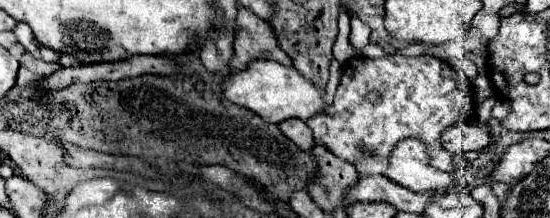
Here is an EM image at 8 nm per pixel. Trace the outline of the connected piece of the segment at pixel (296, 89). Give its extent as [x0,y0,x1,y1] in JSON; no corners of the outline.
[222,61,326,125]

